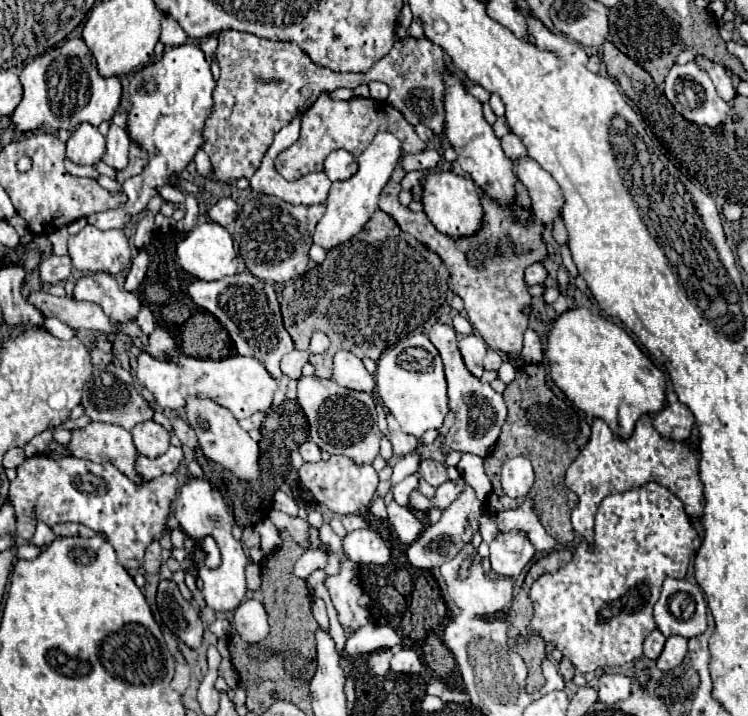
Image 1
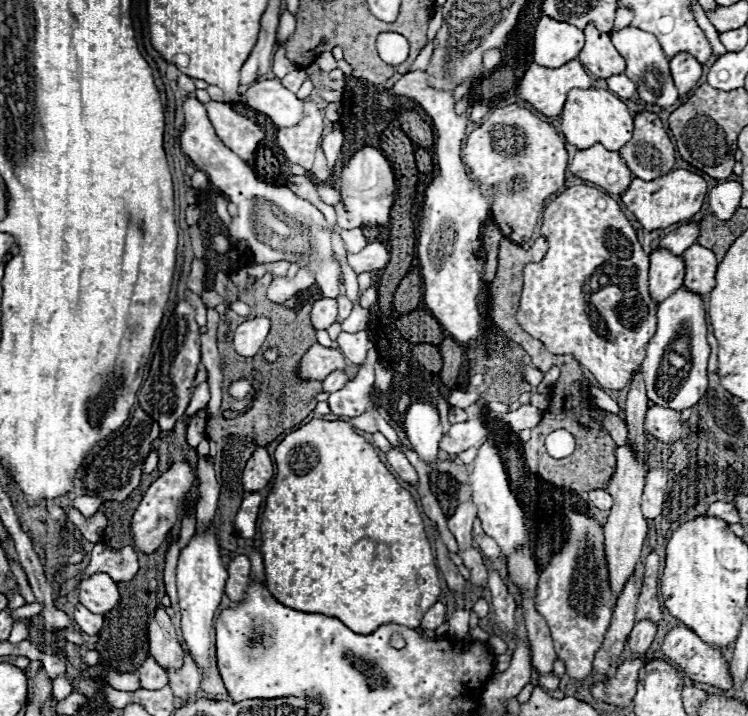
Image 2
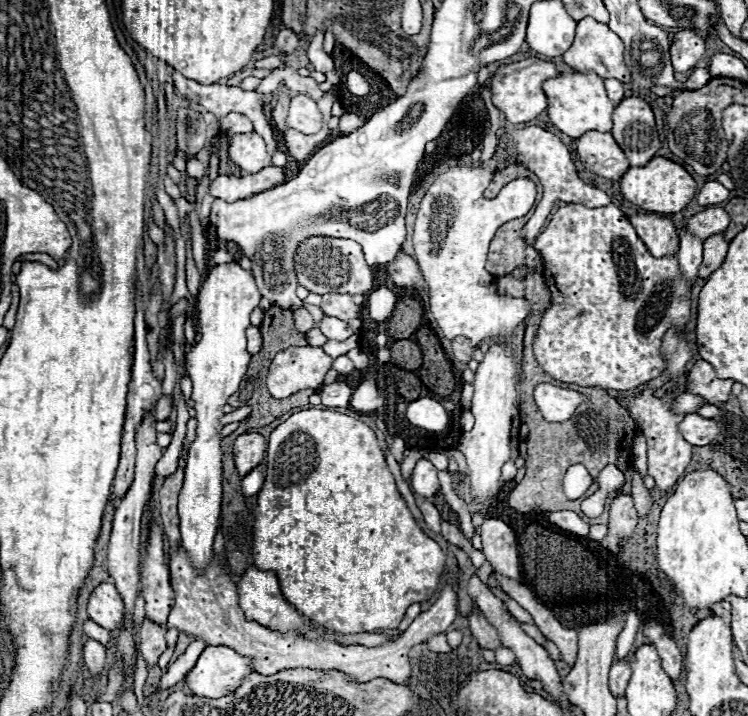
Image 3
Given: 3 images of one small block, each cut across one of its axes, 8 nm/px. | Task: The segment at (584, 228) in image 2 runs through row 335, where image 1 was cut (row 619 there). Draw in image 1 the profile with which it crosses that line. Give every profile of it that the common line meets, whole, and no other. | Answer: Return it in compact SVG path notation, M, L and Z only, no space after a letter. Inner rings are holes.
M648 482L640 488L630 488L628 492L620 492L620 494L612 494L612 496L606 496L598 508L598 514L596 514L596 526L594 526L594 548L588 548L588 542L582 540L578 542L578 546L574 548L574 556L572 560L560 568L558 572L548 572L548 574L542 574L530 588L530 598L532 598L532 604L534 604L534 616L532 620L528 622L528 632L526 634L520 634L516 636L516 644L522 644L526 642L530 636L540 636L544 642L548 644L554 644L564 658L568 658L572 662L572 666L580 672L596 672L598 668L602 670L608 670L608 668L620 668L628 662L634 662L638 658L642 658L642 646L644 646L644 640L648 638L648 632L656 630L656 622L652 620L652 608L656 604L656 600L660 598L660 592L662 592L662 582L672 576L672 578L684 578L686 576L686 568L688 568L688 562L690 558L698 552L700 548L700 536L698 532L694 530L688 514L684 512L684 504L680 504L680 500L668 492L664 486L656 484L656 482Z

